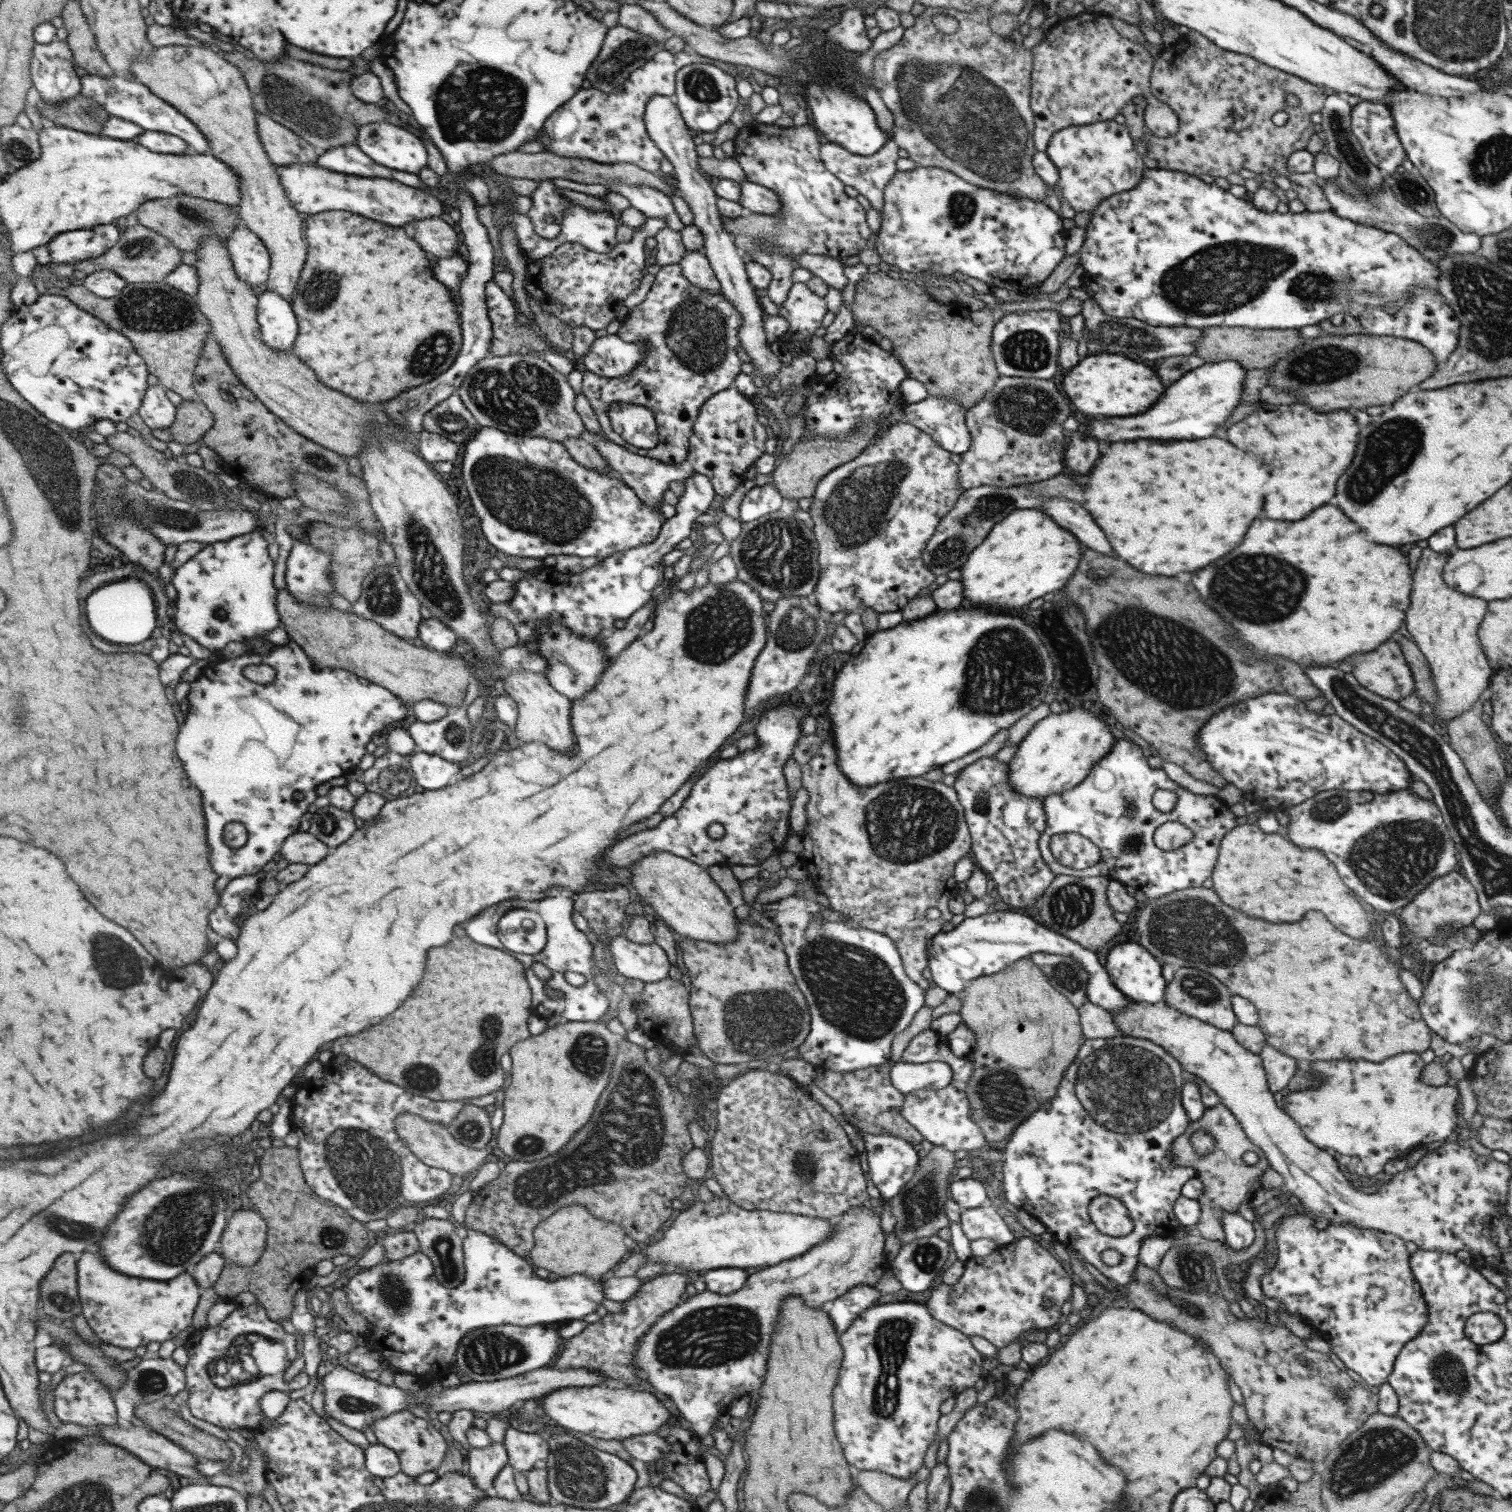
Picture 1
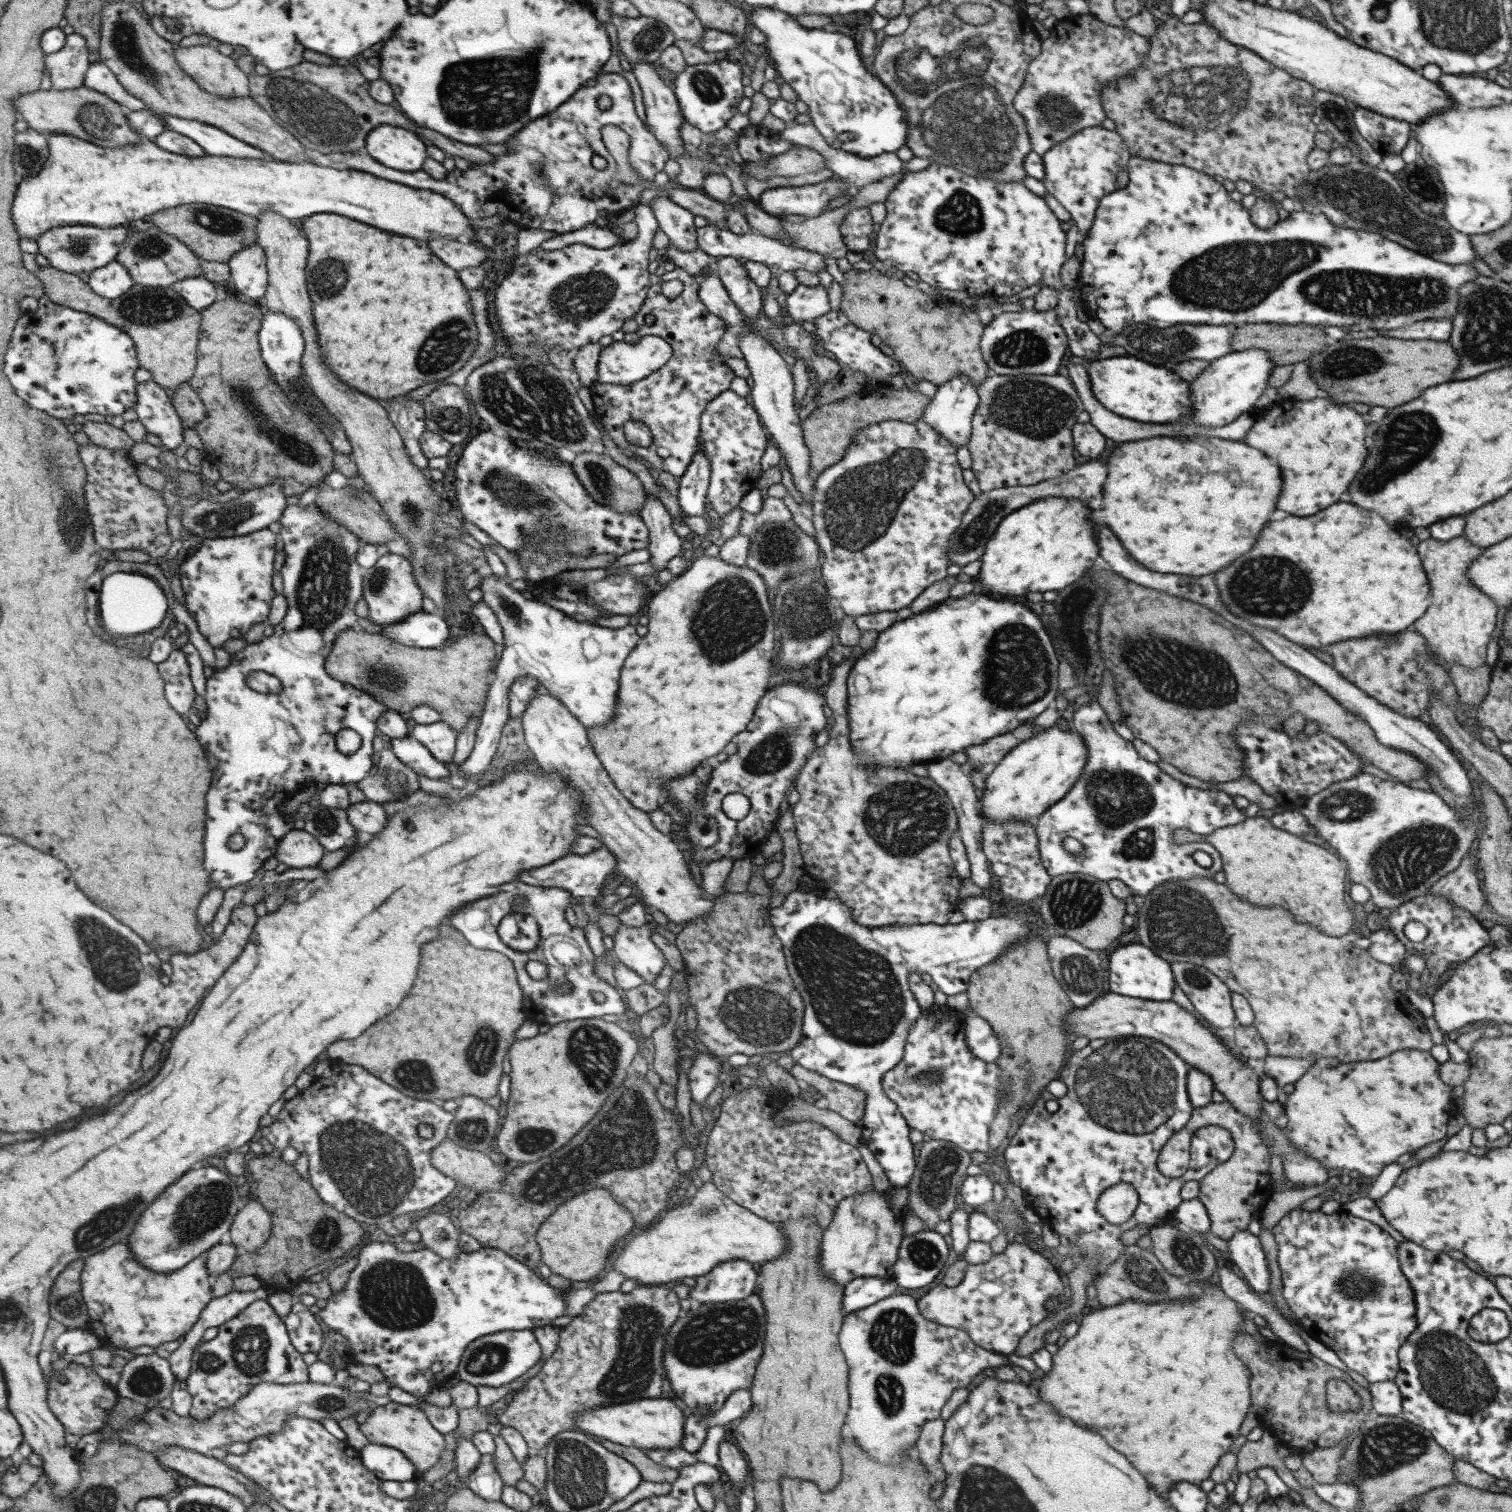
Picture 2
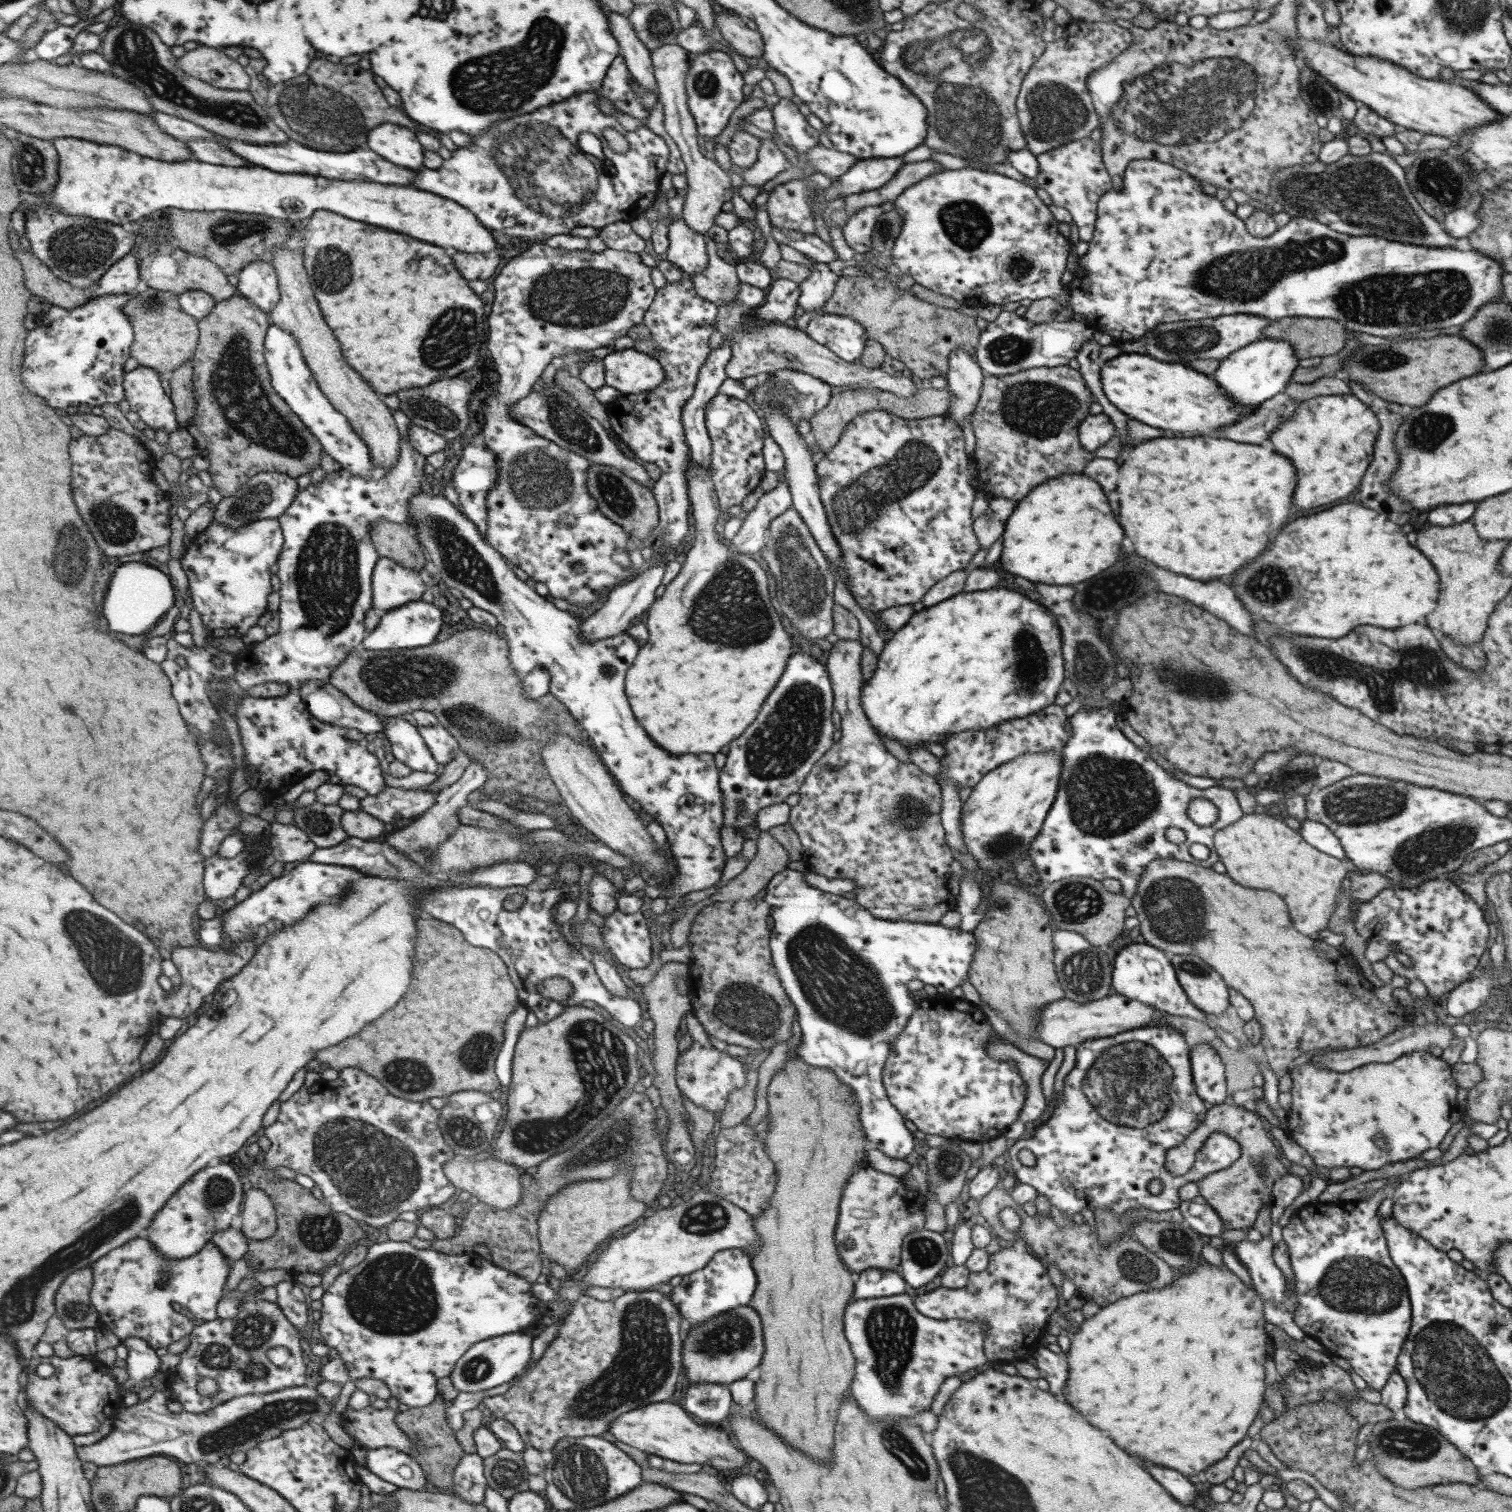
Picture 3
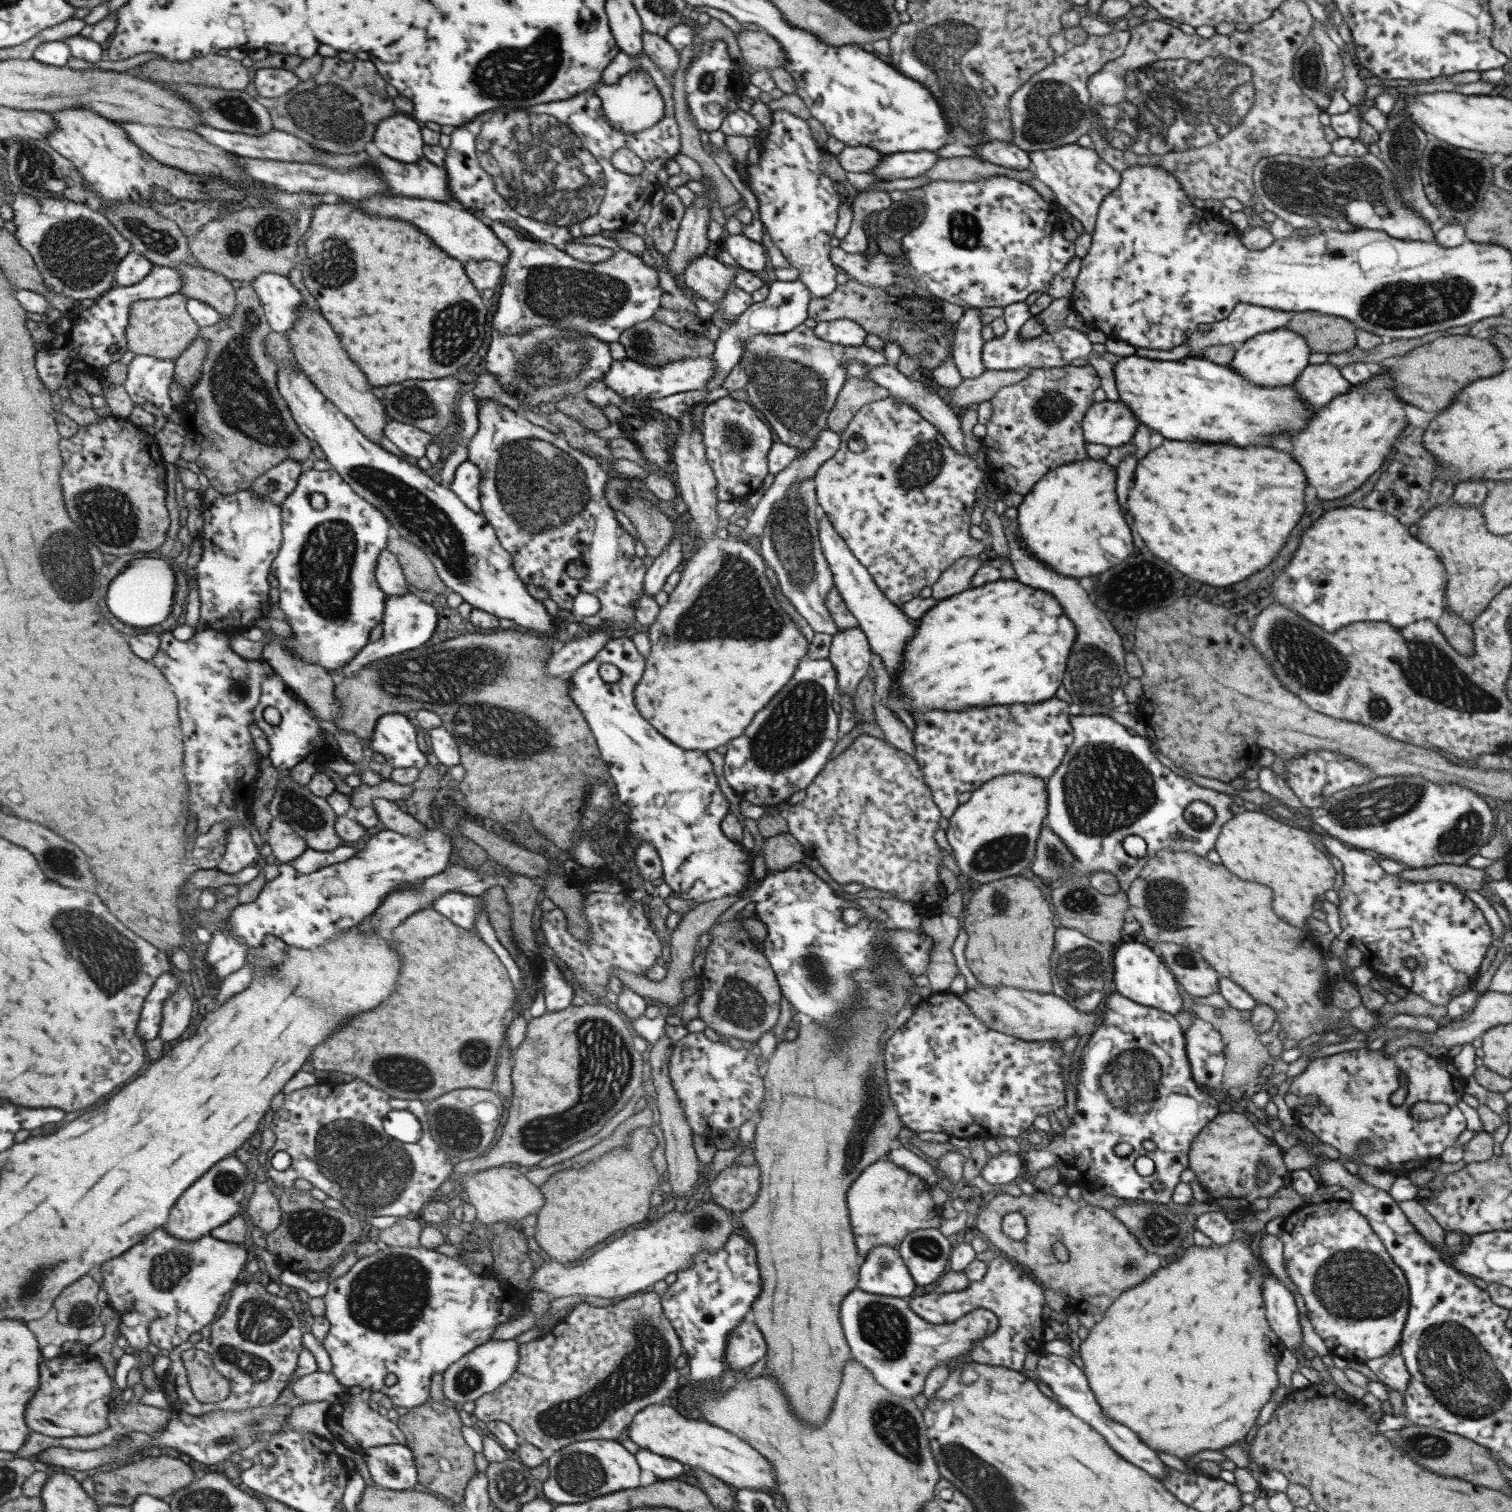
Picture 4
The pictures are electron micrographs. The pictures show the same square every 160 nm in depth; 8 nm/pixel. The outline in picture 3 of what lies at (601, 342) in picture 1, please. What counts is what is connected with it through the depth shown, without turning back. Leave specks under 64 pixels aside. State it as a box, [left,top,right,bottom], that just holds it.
[602,347,665,394]

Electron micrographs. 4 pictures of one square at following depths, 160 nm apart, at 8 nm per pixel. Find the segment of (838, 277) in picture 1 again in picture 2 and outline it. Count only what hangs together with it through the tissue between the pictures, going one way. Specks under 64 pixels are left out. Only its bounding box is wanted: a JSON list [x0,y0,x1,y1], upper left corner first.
[696,224,825,274]

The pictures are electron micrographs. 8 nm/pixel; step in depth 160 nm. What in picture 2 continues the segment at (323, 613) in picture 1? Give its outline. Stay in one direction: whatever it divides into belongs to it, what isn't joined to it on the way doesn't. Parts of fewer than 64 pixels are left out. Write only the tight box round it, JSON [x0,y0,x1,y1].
[327,625,495,733]

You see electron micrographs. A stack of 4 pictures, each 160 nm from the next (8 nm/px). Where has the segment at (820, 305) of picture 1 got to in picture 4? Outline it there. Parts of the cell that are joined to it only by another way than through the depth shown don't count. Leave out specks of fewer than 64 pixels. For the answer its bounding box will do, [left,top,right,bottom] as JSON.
[745,109,839,298]

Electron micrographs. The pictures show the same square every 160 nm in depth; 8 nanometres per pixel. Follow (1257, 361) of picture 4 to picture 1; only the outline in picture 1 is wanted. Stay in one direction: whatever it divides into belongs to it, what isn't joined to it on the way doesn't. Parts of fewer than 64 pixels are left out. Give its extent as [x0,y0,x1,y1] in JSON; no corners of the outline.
[1087,361,1245,442]

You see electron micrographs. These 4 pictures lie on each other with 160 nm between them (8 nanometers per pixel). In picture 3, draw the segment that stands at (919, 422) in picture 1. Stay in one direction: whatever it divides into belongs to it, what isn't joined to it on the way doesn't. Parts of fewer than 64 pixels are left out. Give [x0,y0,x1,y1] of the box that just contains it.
[944,350,985,429]

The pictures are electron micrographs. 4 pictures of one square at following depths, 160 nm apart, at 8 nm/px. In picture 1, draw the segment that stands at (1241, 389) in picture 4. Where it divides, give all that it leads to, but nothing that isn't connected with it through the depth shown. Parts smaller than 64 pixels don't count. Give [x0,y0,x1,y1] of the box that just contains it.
[1056,354,1163,416]

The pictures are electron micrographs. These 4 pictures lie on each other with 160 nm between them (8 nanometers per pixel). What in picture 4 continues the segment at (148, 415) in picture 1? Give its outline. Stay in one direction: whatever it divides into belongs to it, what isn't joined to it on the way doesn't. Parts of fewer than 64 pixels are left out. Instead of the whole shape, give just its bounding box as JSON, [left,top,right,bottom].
[124,355,179,418]

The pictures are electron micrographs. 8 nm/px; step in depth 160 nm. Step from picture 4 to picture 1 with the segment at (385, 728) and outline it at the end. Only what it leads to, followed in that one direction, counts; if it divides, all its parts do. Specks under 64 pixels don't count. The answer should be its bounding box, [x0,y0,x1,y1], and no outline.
[406,749,461,790]

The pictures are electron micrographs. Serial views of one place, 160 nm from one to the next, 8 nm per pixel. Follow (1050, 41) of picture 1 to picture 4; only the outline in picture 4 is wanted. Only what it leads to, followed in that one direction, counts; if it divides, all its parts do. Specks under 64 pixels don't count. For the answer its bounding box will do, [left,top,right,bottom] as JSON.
[1009,28,1130,153]

